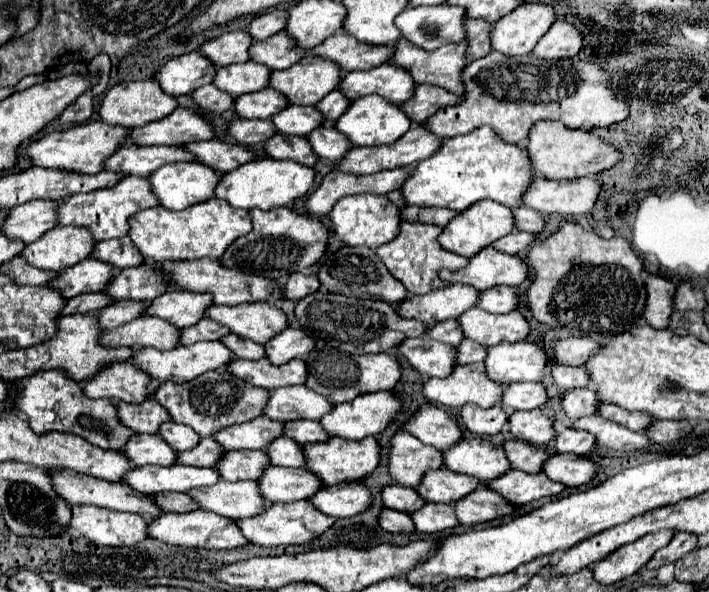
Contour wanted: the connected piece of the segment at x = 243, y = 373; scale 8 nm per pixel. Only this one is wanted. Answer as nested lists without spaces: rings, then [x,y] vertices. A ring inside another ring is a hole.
[[[267,358],[263,360],[231,360],[225,370],[247,384],[275,390],[291,384],[303,384],[307,368],[303,360],[291,360],[283,366],[273,366]]]

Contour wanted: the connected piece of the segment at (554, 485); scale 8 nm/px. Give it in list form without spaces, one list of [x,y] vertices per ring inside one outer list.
[[[509,470],[509,472],[505,472],[505,476],[499,476],[499,480],[489,480],[489,484],[483,484],[483,486],[489,486],[489,490],[501,494],[505,500],[509,500],[511,504],[517,504],[517,506],[525,506],[525,504],[535,502],[543,496],[559,494],[565,488],[563,484],[549,480],[541,472],[539,474],[525,474],[525,472],[519,472],[519,470]]]

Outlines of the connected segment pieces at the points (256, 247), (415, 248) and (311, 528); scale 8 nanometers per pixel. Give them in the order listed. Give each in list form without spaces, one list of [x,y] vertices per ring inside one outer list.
[[[253,208],[249,216],[253,222],[253,230],[237,238],[225,250],[225,254],[219,258],[221,266],[277,280],[277,284],[283,284],[281,294],[285,300],[297,302],[307,294],[315,292],[319,288],[319,280],[317,276],[307,276],[307,272],[311,272],[311,266],[323,256],[327,248],[327,228],[317,218],[307,214],[297,214],[291,208],[271,208],[271,210]]]
[[[401,222],[401,232],[395,240],[383,244],[377,248],[377,256],[381,258],[381,262],[389,268],[389,272],[403,282],[403,286],[407,288],[409,294],[427,294],[429,290],[433,290],[433,282],[435,288],[445,286],[443,280],[439,278],[439,270],[441,268],[449,268],[449,270],[457,270],[463,268],[467,264],[467,258],[457,256],[453,252],[447,252],[439,246],[437,236],[439,236],[441,228],[433,226],[433,224],[411,224],[411,222]]]
[[[307,500],[291,502],[291,504],[267,504],[265,512],[261,516],[251,516],[237,520],[237,526],[241,528],[243,536],[257,546],[281,546],[281,544],[303,544],[313,540],[315,536],[323,534],[335,518],[321,514],[315,506],[311,506]]]

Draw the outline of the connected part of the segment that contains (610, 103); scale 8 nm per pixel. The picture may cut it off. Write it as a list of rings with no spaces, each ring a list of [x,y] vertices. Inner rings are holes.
[[[489,52],[473,60],[463,70],[465,94],[461,104],[439,108],[427,122],[425,130],[437,138],[451,138],[467,134],[477,126],[491,126],[495,134],[509,144],[519,144],[537,120],[561,120],[567,128],[601,128],[627,118],[629,108],[623,100],[615,98],[609,78],[595,64],[579,58],[567,60],[541,60],[531,54],[503,56]]]

